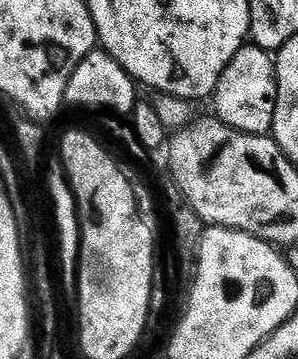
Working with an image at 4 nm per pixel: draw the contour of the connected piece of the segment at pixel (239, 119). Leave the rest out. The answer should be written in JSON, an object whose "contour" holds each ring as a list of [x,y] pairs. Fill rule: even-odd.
{"contour":[[[249,43],[227,63],[223,75],[213,92],[211,104],[216,120],[244,133],[268,134],[275,119],[277,102],[277,71],[275,61],[266,50]]]}

